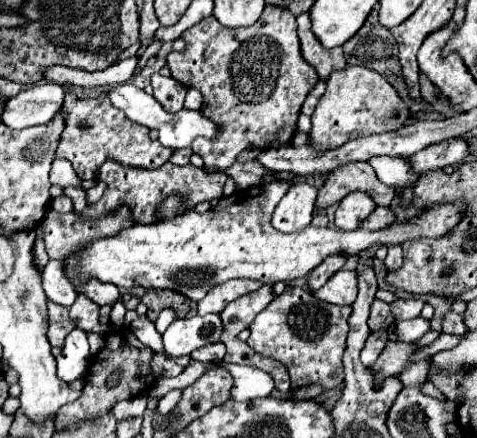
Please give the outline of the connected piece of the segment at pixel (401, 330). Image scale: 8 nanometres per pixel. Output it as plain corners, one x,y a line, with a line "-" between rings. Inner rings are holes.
415,317
411,321
399,321
389,327
389,339
415,343
419,341
427,331
431,331
431,321
423,317

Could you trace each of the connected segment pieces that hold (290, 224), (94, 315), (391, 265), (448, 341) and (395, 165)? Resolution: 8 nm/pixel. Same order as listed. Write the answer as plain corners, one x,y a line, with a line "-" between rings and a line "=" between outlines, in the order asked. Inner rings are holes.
307,183
291,185
287,195
279,201
273,213
273,227
277,231
303,231
313,219
317,189
=
79,295
75,303
69,309
71,319
75,321
77,329
81,331
93,331
93,333
105,333
107,329
99,323
99,305
87,299
85,295
=
391,245
391,247
389,247
389,253
387,253
387,257
385,257
385,265
387,265
387,269
389,269
389,271
399,269
401,263
403,263
401,247
399,247
399,245
=
443,333
433,345
429,345
429,347
423,347
423,357
429,357
429,355
433,355
433,353
439,353
439,351
443,351
443,349
451,349
451,347
455,347
457,343
459,343
459,335
447,335
447,333
=
377,157
375,159
369,159
371,167
375,169
377,177
387,183
387,185
393,185
397,189
401,189
403,185
409,185
413,183
417,177
415,173
411,171
411,167
405,163
405,159
399,159
399,157

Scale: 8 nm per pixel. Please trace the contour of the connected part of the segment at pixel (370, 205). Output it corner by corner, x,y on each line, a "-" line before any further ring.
353,191
345,195
335,211
335,225
343,231
351,231
363,221
371,211
375,211
375,203
371,195
363,195
363,191

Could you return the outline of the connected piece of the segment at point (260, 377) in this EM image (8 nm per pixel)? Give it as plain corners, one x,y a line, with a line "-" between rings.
233,363
224,364
224,367
235,379
233,389
231,389
231,397
237,401
251,401
255,397
267,397
275,389
273,379
257,367

